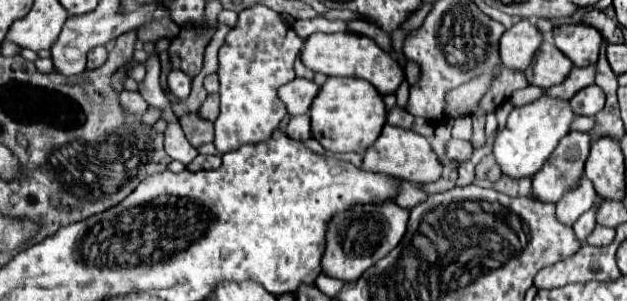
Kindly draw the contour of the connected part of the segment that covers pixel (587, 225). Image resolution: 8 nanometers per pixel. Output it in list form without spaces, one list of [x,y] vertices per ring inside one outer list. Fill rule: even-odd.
[[[599,197],[595,203],[593,203],[593,207],[589,209],[589,211],[585,211],[577,221],[575,221],[575,225],[573,225],[573,231],[575,231],[575,235],[577,235],[577,239],[583,243],[585,241],[585,237],[593,231],[593,227],[597,225],[597,221],[595,221],[595,215],[597,215],[597,207],[603,203],[603,199]]]

